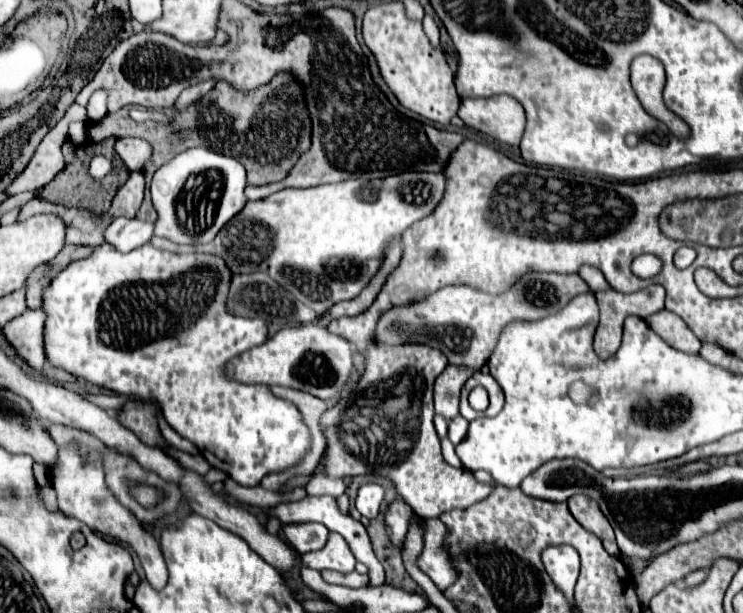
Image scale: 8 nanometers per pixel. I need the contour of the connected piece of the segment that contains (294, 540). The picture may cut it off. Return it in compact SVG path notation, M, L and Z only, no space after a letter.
M290 523L290 525L284 525L282 529L284 529L286 539L302 555L322 549L330 535L326 525L322 525L322 523Z

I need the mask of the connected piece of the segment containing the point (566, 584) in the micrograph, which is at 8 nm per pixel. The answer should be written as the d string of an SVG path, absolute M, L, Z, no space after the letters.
M556 545L556 547L546 547L542 551L542 563L556 583L556 587L566 593L566 597L572 597L574 593L574 581L578 579L580 571L580 561L578 561L578 551L568 545Z

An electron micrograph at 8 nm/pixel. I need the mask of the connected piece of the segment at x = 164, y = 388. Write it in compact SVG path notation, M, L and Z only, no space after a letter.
M106 243L102 247L96 247L90 257L74 261L72 265L68 265L46 287L44 305L42 305L46 315L48 315L46 327L44 327L44 345L46 345L48 363L58 367L58 369L68 371L70 375L74 375L78 379L84 379L88 383L94 383L98 387L104 387L104 389L110 389L110 391L122 393L122 395L136 395L136 397L142 397L142 399L154 397L160 403L168 425L178 435L182 435L184 439L198 445L200 453L204 455L204 459L212 467L224 471L228 477L232 477L236 483L240 483L244 487L256 487L266 475L280 473L280 471L286 471L290 467L296 467L310 453L312 437L310 437L310 429L302 421L302 415L298 413L298 407L294 403L272 395L266 385L246 385L246 383L234 381L226 375L226 363L232 357L238 357L240 353L244 353L252 347L258 347L258 345L266 343L266 339L268 339L268 327L262 319L236 317L226 309L230 281L232 281L230 267L220 257L212 257L210 253L172 253L172 251L166 251L166 249L156 249L150 243L138 247L130 253L118 253L118 249L114 249L114 245Z

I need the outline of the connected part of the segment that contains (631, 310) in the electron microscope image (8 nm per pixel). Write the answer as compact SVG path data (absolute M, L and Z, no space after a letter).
M650 285L636 293L618 293L614 289L598 291L596 299L600 303L600 327L604 327L604 337L612 335L612 343L594 343L596 353L606 359L612 357L620 347L622 323L628 315L650 317L658 313L664 305L664 287Z

